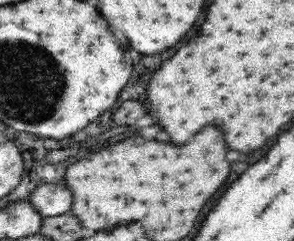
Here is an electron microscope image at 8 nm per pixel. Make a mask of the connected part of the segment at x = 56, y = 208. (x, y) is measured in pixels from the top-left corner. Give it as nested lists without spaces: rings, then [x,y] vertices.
[[[40,185],[24,200],[42,217],[66,215],[70,209],[70,193],[56,185]]]

